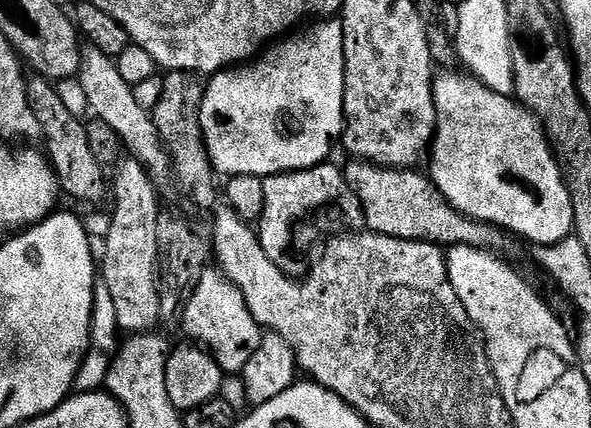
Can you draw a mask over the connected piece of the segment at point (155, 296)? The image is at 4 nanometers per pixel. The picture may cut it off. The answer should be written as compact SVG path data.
M131 158L125 159L120 166L116 172L116 184L114 180L116 209L110 212L110 234L102 244L102 282L110 288L110 295L114 298L119 327L128 334L143 334L153 331L157 327L155 324L161 323L158 222L162 209L156 197L157 185L148 176L148 171Z

